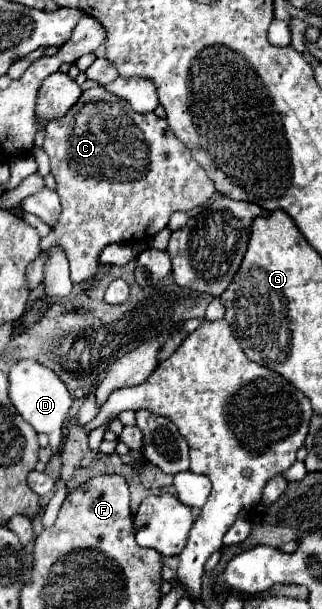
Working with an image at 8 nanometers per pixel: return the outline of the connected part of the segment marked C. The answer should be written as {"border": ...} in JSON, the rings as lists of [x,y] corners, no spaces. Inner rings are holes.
{"border":[[[102,86],[84,90],[82,98],[68,110],[64,118],[52,120],[46,126],[44,150],[50,156],[56,192],[62,202],[62,214],[54,232],[42,240],[42,252],[46,252],[52,244],[60,244],[70,260],[74,284],[96,280],[100,270],[98,256],[104,246],[112,242],[130,242],[130,238],[140,240],[146,236],[156,236],[168,226],[174,212],[190,212],[202,206],[216,192],[204,168],[174,136],[164,118],[158,118],[154,112],[134,112],[126,100],[106,92]]]}

